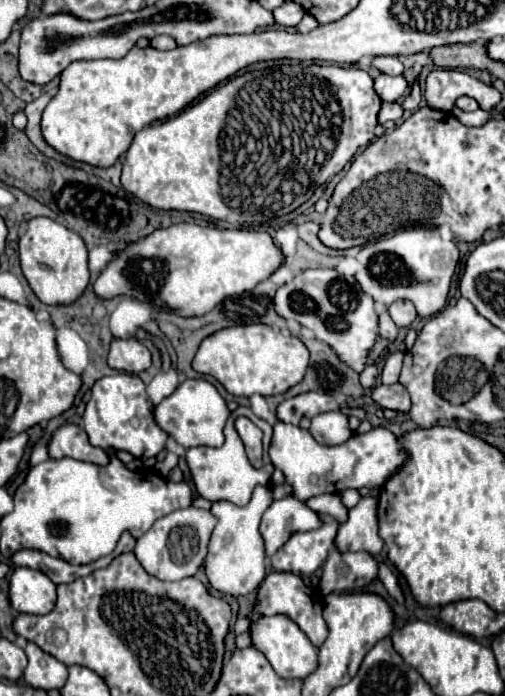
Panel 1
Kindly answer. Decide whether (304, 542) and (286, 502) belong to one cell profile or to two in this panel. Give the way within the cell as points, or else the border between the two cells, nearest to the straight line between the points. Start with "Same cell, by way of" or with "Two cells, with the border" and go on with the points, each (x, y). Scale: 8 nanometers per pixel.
Two cells, with the border (268, 560), (295, 533), (314, 531), (322, 527), (323, 520), (320, 514)

